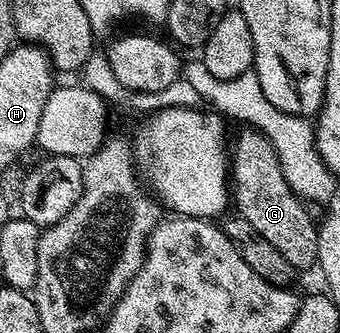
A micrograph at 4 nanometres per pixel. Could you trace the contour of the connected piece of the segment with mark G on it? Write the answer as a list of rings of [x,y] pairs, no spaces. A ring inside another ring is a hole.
[[[248,129],[241,131],[237,135],[237,140],[231,143],[231,199],[239,210],[240,218],[247,220],[257,230],[264,239],[271,241],[287,261],[295,269],[301,267],[314,266],[317,263],[317,254],[319,253],[319,241],[317,240],[318,224],[313,223],[309,216],[306,204],[294,193],[291,185],[287,185],[287,177],[283,177],[283,169],[279,165],[279,157],[271,145],[268,137],[259,130]]]

